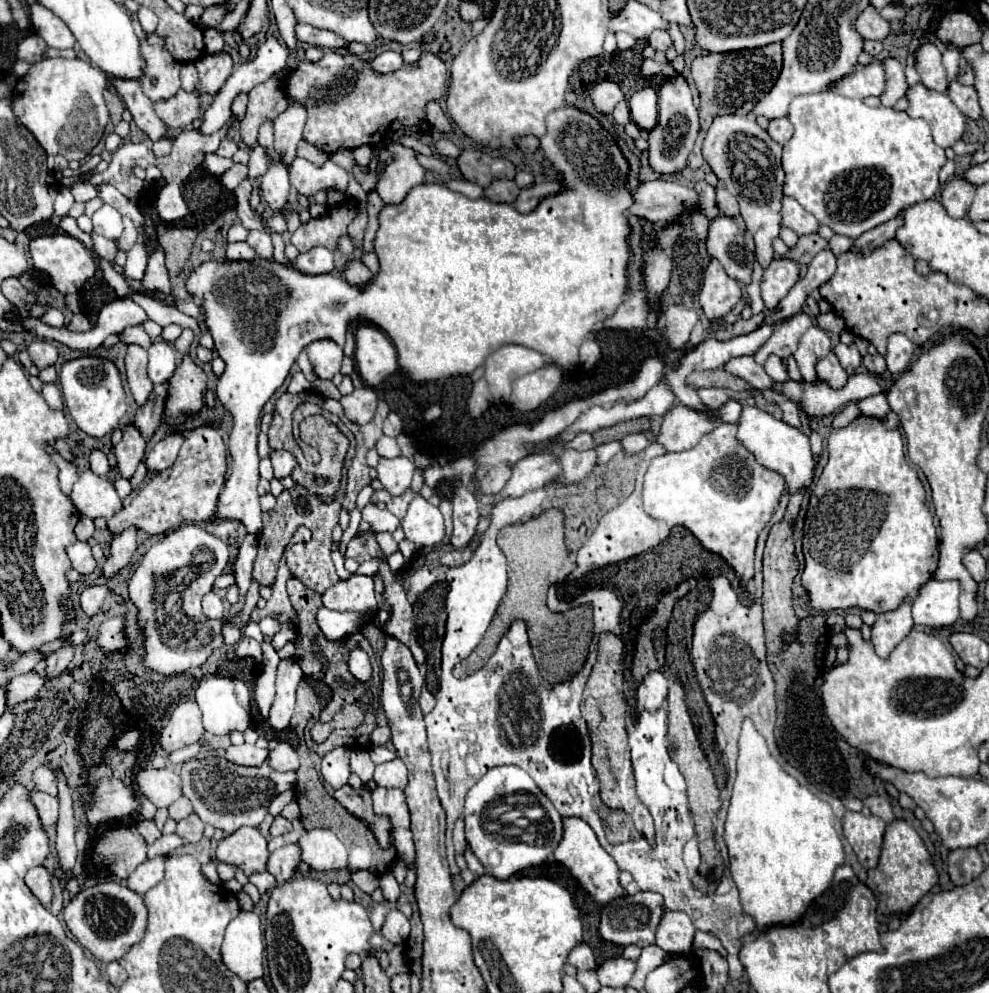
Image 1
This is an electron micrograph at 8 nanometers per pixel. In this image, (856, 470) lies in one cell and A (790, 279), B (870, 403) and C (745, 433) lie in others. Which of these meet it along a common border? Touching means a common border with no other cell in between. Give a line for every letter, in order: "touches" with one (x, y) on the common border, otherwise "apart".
A: apart
B: touches (871, 416)
C: touches (813, 481)

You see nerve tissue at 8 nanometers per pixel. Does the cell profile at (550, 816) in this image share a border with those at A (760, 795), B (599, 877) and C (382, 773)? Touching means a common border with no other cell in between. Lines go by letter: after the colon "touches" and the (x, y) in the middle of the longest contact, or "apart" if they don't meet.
A: apart
B: touches (561, 838)
C: apart

